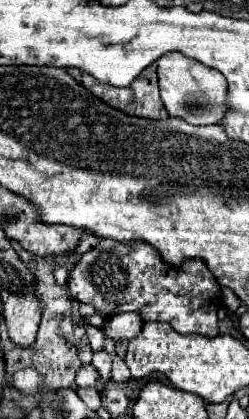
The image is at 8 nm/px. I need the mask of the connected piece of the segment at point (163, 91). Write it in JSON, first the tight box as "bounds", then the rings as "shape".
{"bounds":[156,52,228,124],"shape":[[[172,52],[156,60],[156,72],[162,102],[172,118],[180,118],[190,124],[220,124],[228,110],[228,82],[218,70],[212,70],[192,58],[186,58],[184,54]]]}

